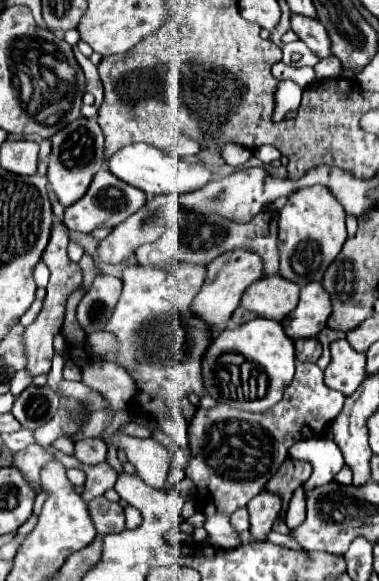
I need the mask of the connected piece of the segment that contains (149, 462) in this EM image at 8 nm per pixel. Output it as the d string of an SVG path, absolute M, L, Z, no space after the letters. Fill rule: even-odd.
M125 411L115 413L111 425L101 435L103 441L111 441L119 449L125 449L127 459L135 465L137 475L141 475L141 479L147 485L151 485L155 489L165 489L167 475L171 469L171 461L173 461L171 451L151 437L149 439L137 439L137 437L121 435L117 431L121 425L121 419L125 419Z

